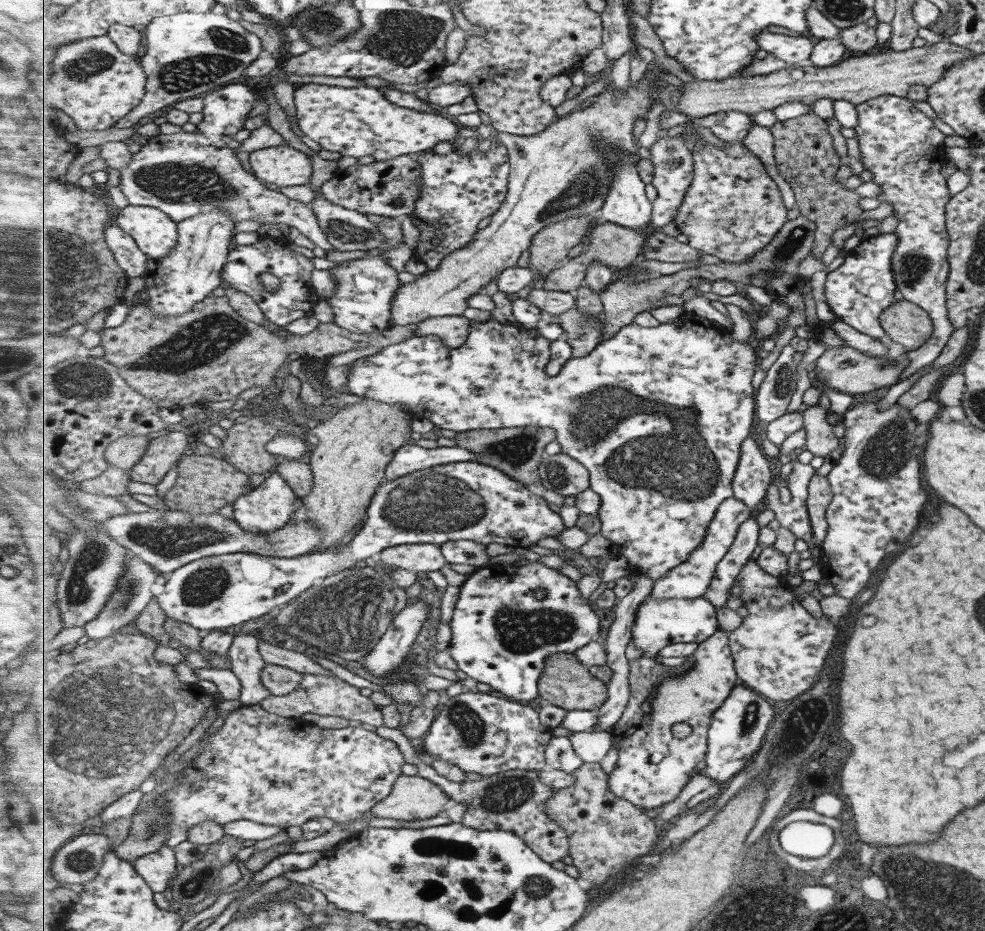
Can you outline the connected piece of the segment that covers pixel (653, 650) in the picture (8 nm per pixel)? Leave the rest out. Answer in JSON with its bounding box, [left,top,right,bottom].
[633,595,721,658]

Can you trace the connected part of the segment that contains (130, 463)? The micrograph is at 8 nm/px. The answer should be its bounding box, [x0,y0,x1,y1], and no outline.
[108,435,151,471]

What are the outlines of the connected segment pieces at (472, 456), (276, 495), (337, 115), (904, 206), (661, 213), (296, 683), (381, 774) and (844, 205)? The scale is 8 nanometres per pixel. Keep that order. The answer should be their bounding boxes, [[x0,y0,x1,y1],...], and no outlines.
[[387,444,479,481],[233,471,300,532],[295,83,458,162],[856,95,954,380],[651,137,695,226],[262,663,306,697],[165,704,406,834],[771,111,864,260]]

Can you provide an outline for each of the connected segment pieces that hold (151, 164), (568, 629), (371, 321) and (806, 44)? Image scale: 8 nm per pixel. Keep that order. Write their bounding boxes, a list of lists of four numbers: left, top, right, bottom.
[[120,83,339,250],[451,560,602,702],[329,217,404,333],[759,30,814,66]]

